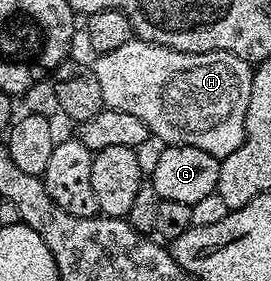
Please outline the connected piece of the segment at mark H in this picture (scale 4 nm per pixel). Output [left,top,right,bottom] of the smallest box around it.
[91,38,253,158]

